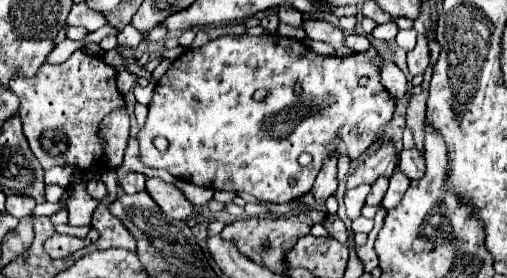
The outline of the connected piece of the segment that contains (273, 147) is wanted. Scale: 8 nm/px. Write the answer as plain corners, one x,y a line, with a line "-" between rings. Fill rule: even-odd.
222,35
200,49
188,49
170,65
154,89
146,123
138,133
140,161
146,167
166,169
174,177
194,185
248,193
262,203
296,201
312,189
314,177
326,157
336,153
356,161
384,135
394,115
394,99
380,81
380,59
382,55
376,47
348,57
322,57
308,49
304,41
280,35
-
362,75
370,77
366,87
358,83
-
296,85
302,89
300,95
294,91
-
258,89
266,89
266,99
254,99
-
158,135
164,135
170,143
166,153
154,147
-
300,153
310,153
312,163
300,165

